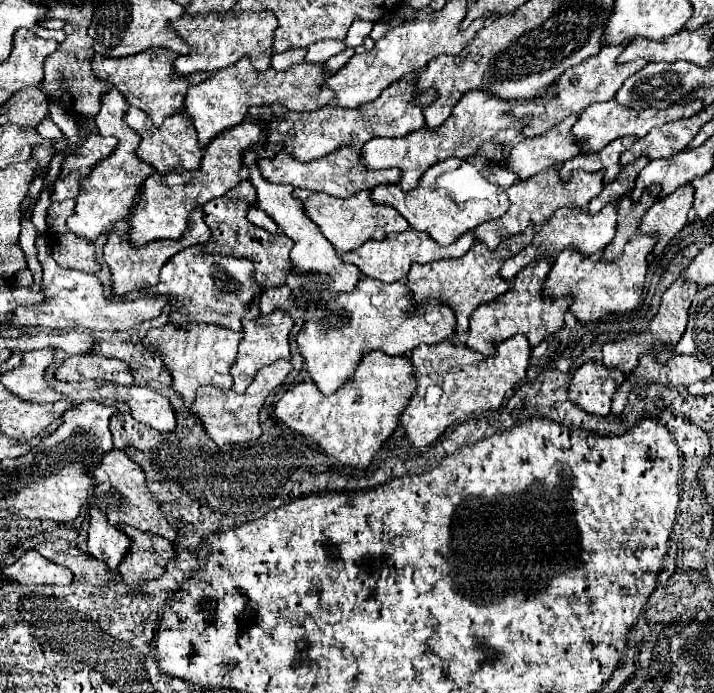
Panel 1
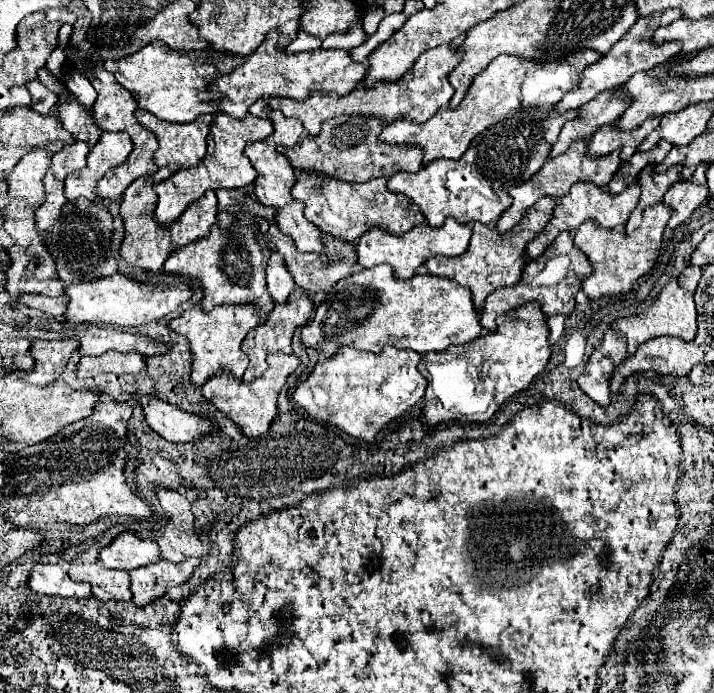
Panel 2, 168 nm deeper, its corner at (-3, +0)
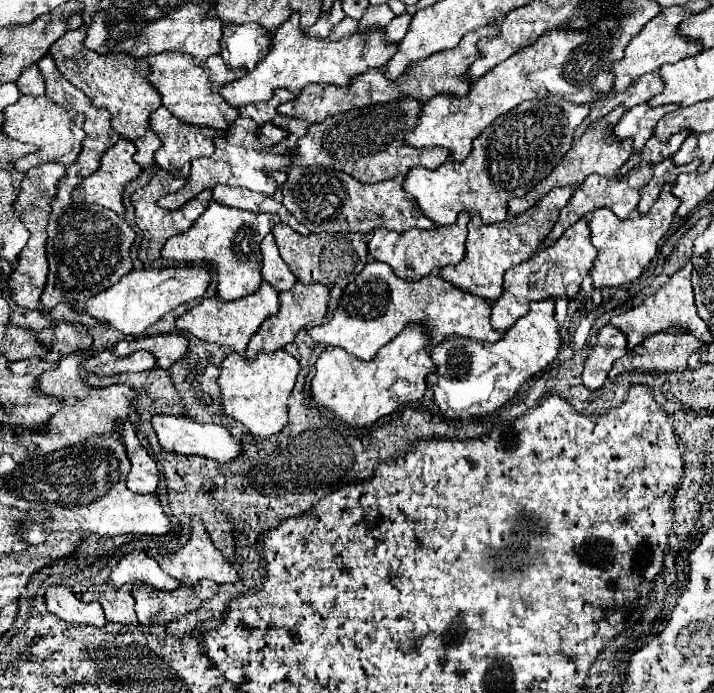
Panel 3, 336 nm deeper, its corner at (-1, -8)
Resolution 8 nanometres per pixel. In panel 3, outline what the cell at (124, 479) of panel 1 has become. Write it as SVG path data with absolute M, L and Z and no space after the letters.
M194 520L192 522L194 528L192 528L192 534L190 534L190 542L182 548L176 548L176 550L170 550L168 554L164 554L162 558L158 558L160 566L164 572L168 572L170 576L178 578L182 584L196 584L200 580L212 580L216 584L234 584L238 582L238 570L222 556L222 552L212 544L210 536L206 534L206 528L202 526L200 520Z

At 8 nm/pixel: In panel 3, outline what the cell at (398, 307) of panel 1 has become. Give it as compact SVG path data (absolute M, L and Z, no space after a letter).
M368 262L364 270L346 288L338 302L332 322L310 328L308 334L322 346L344 348L364 361L372 360L376 352L390 340L394 340L404 326L420 322L432 336L432 346L450 336L470 336L482 342L498 342L506 332L498 332L490 326L492 304L480 296L458 290L438 274L428 274L420 280L404 280L384 262Z

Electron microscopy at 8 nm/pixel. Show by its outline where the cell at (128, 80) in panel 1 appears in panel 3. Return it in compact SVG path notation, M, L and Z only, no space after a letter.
M162 52L154 56L146 56L150 62L150 82L162 96L162 106L166 106L174 116L188 124L196 126L210 126L216 130L226 130L238 116L240 110L230 106L222 96L220 88L224 88L228 82L238 80L246 74L246 70L232 70L226 68L222 56L210 56L210 60L202 62L190 54L182 52Z

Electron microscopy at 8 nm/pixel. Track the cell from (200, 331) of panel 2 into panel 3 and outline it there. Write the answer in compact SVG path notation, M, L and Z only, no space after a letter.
M262 280L258 292L248 294L244 298L238 300L222 300L220 296L214 298L206 298L202 300L198 306L190 308L186 314L182 314L176 320L178 330L184 330L204 342L216 342L216 344L224 344L224 346L232 346L240 356L244 356L246 344L250 340L250 336L258 330L258 326L266 320L266 316L272 316L274 312L278 312L280 308L280 296L278 292L266 284L266 280Z

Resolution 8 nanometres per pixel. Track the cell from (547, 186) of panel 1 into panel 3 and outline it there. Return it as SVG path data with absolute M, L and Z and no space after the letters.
M618 106L614 108L612 112L608 112L606 116L598 118L596 122L592 122L588 126L588 130L582 134L582 138L566 152L566 156L558 162L558 166L550 172L548 178L544 178L538 186L534 186L526 196L522 198L514 198L510 200L510 212L512 214L522 214L524 210L528 210L534 202L538 202L538 198L546 196L552 188L558 188L558 186L568 186L568 184L582 184L586 176L590 174L600 174L600 176L616 176L618 174L618 168L622 168L622 164L630 158L632 154L632 140L618 140L614 136L614 126L620 122L622 114L626 112L624 106Z

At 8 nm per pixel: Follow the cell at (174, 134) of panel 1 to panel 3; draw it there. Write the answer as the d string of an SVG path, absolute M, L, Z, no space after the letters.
M160 106L154 114L152 114L152 122L150 122L152 130L160 136L162 140L162 148L156 152L154 160L160 168L168 170L174 176L188 176L190 174L190 162L194 158L202 158L202 156L210 156L214 152L214 138L220 136L222 132L208 128L208 126L194 126L194 124L186 124L182 120L178 120L176 116L172 116L164 106Z

